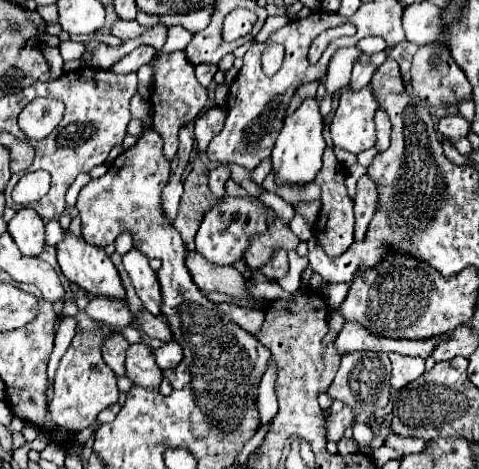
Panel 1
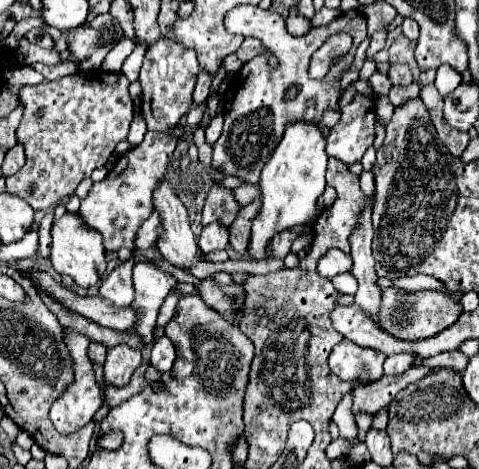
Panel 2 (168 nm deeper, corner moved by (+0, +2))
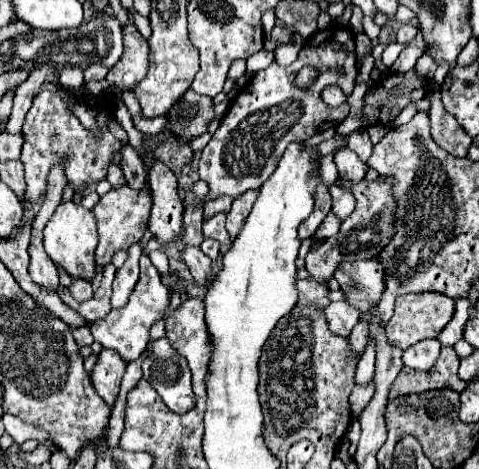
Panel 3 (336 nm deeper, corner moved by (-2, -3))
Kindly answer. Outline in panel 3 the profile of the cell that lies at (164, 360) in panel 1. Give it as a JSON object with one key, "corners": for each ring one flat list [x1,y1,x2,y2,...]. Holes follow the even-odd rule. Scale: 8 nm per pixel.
{"corners":[[165,337,157,339,151,345,151,353,143,359,143,377,173,413,185,413,195,407,191,371,185,357,179,355]]}

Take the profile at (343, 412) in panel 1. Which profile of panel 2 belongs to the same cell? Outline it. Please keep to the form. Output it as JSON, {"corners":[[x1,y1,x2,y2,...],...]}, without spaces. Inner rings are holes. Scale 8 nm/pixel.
{"corners":[[417,366,417,368,409,368,407,372,399,376,383,376,373,384,355,388,353,390,353,414,375,414,383,406,387,406,399,390,403,390,411,382,421,380,429,372,431,370,425,366]]}

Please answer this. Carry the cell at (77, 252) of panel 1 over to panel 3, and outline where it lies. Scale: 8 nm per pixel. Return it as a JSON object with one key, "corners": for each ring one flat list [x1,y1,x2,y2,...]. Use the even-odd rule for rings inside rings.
{"corners":[[61,201,53,217,43,229,45,235,45,253,53,259,53,263,61,265,71,277,81,277,91,281,95,277,95,257,93,251,97,247,97,227,95,227,95,215,93,211,81,207,81,203,73,201]]}

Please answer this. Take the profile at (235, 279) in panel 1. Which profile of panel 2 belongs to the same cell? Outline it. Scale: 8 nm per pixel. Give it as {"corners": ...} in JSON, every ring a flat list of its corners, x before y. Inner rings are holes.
{"corners":[[165,180,157,186,153,204,165,222,165,230,157,240,157,250,161,256,181,270,189,270,195,264,203,262,203,252,199,250,189,228,187,210]]}

